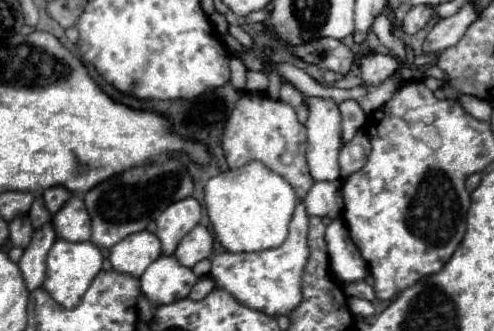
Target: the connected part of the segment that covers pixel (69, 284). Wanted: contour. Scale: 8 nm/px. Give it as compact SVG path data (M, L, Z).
M55 240L47 256L47 276L43 288L63 308L75 308L75 304L79 304L79 300L83 298L83 292L87 292L87 288L91 286L91 280L101 272L101 266L103 266L103 254L95 244L91 242L73 244L67 240Z

